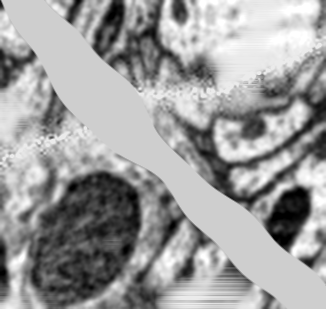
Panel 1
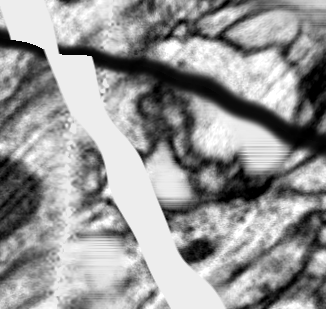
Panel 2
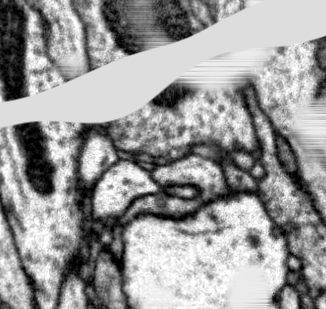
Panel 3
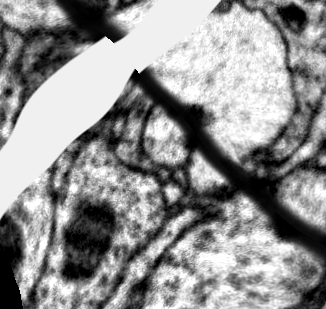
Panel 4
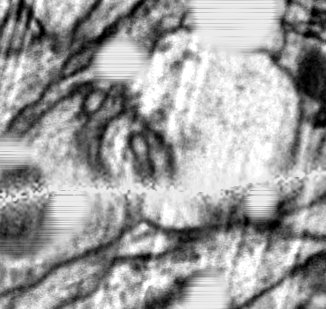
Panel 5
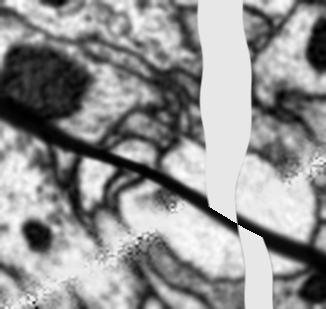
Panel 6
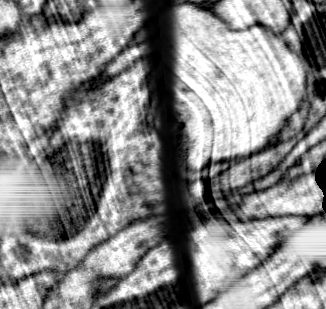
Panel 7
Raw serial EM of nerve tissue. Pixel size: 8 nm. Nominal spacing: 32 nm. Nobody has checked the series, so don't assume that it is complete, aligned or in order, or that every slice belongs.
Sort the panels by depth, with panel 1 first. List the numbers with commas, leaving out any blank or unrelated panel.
1, 7, 3, 5, 2, 6, 4

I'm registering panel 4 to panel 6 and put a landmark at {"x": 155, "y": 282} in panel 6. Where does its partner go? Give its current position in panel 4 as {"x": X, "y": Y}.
{"x": 297, "y": 160}

